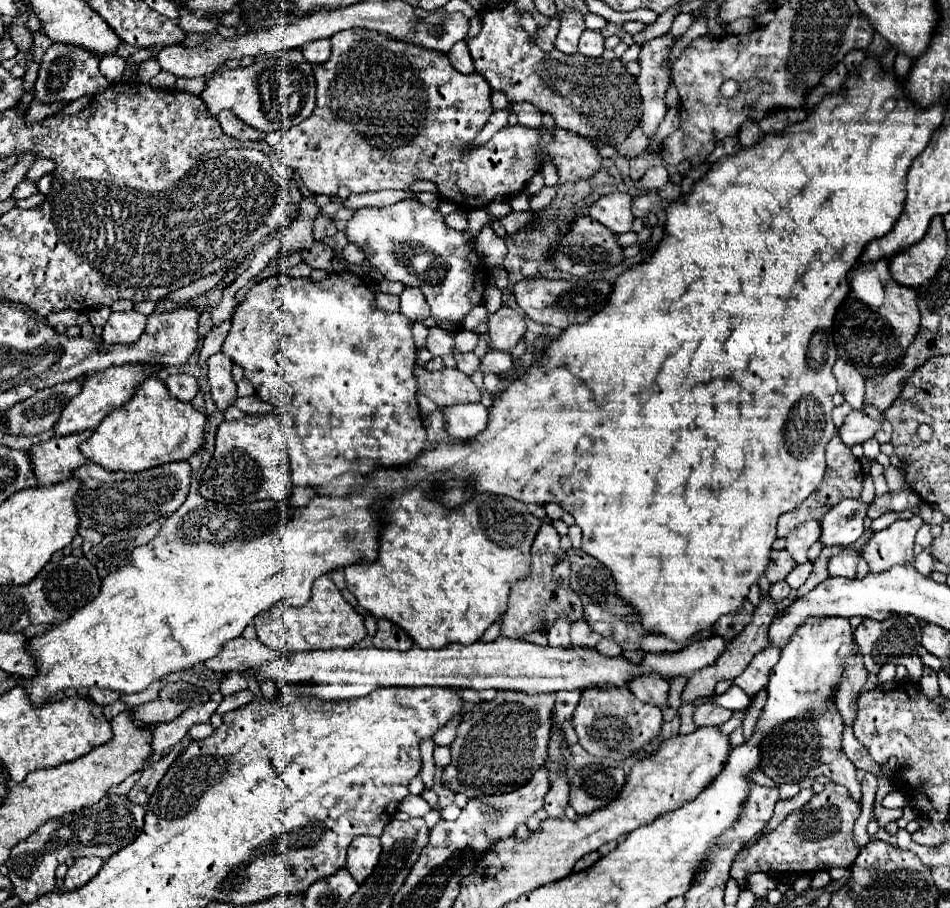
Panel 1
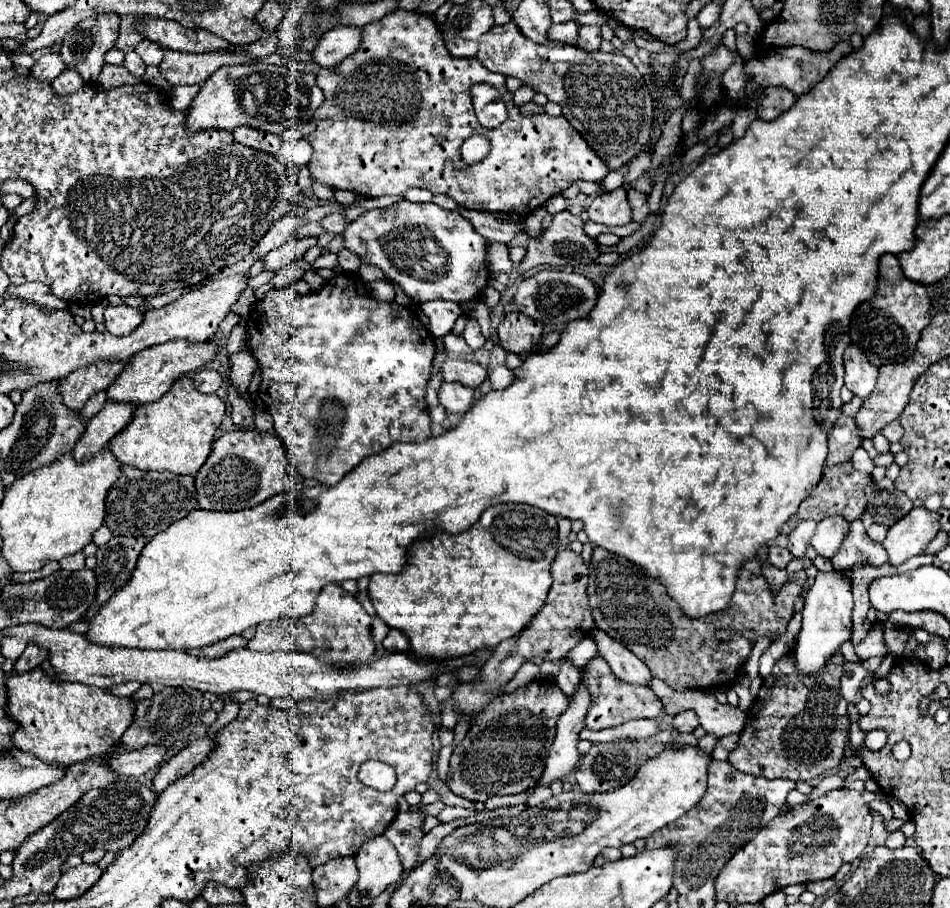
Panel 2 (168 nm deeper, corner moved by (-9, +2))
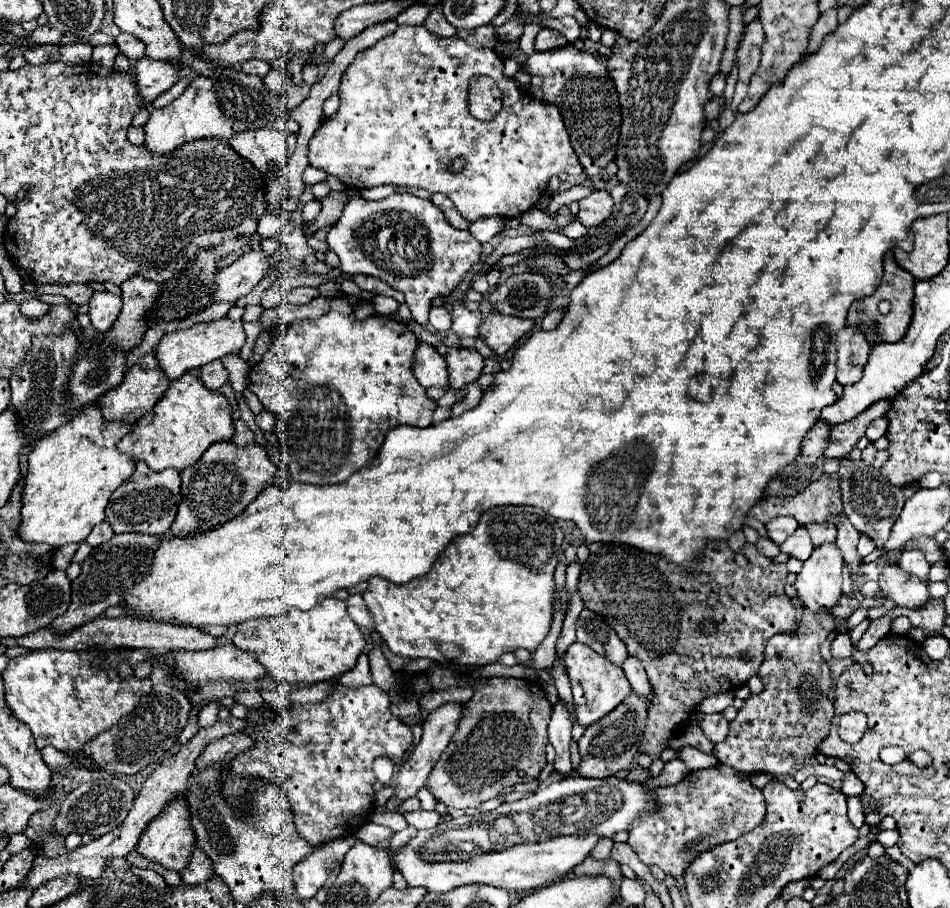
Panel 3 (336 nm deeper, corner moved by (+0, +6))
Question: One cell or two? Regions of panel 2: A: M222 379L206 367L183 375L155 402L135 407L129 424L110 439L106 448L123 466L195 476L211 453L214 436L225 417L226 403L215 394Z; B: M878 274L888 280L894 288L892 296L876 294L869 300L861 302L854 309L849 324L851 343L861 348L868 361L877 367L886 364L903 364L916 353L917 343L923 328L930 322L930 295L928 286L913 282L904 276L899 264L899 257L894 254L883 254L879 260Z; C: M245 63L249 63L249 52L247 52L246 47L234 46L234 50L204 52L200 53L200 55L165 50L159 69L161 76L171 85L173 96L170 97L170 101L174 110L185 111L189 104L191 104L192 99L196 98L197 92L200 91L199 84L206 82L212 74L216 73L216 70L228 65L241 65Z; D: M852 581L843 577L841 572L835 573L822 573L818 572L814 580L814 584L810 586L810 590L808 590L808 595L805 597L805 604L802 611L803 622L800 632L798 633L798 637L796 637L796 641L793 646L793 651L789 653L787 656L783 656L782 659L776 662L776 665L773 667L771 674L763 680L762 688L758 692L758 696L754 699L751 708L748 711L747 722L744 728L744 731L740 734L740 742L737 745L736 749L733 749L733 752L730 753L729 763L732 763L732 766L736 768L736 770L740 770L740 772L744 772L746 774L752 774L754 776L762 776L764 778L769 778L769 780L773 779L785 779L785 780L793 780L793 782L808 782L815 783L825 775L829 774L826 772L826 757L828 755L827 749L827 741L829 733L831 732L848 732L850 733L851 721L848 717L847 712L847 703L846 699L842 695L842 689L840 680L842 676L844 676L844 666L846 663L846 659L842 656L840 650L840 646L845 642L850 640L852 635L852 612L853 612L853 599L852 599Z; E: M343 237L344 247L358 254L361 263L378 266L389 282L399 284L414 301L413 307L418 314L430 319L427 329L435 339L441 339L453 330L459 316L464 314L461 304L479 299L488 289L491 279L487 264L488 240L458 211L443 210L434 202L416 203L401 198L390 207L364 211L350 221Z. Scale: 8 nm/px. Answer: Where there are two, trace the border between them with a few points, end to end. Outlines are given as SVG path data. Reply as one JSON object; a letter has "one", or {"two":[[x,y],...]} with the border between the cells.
{"A":{"two":[[191,374],[191,382],[199,391],[202,393],[214,393]]},"B":"one","C":{"two":[[171,85],[186,83],[196,83],[198,85]]},"D":{"two":[[838,651],[830,658],[825,667],[808,676],[802,676],[795,669],[791,653]]},"E":{"two":[[414,302],[444,299],[460,306]]}}

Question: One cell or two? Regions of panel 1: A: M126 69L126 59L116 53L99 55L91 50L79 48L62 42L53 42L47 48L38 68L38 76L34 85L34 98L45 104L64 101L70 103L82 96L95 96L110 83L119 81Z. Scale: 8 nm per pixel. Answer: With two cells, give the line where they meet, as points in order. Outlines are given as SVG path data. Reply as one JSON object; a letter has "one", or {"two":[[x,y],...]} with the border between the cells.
{"A":{"two":[[102,55],[98,66],[100,72],[109,83]]}}

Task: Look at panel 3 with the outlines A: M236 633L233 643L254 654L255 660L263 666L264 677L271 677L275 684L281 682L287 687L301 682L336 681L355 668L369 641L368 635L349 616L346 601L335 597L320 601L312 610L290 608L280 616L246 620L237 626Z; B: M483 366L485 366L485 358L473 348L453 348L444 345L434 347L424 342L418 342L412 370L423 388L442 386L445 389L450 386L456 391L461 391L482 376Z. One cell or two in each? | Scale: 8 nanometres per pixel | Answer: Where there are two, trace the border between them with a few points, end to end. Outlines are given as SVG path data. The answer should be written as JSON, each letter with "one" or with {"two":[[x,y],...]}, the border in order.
{"A":"one","B":{"two":[[436,347],[435,349],[446,363],[448,385]]}}

